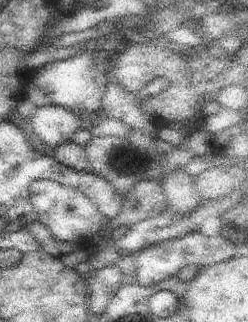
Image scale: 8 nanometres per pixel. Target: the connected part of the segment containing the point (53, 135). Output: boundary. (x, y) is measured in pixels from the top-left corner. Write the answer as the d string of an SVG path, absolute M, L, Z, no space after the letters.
M48 103L46 106L38 107L36 114L30 119L29 130L34 131L36 135L51 149L68 143L76 130L80 130L82 119L69 109Z

